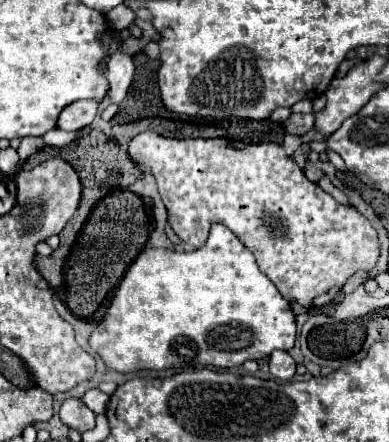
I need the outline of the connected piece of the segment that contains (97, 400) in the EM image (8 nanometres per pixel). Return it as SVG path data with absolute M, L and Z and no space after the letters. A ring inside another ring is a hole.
M88 389L88 391L84 393L84 397L82 397L82 401L84 401L94 413L104 413L108 399L110 399L110 395L102 393L100 389Z

